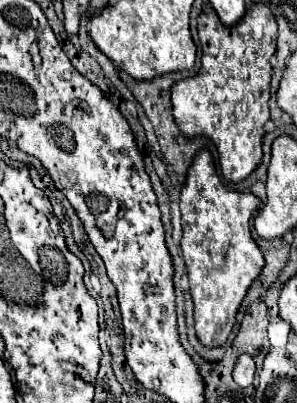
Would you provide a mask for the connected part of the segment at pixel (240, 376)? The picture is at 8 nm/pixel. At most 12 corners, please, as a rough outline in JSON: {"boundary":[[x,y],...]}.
{"boundary":[[240,355],[234,371],[234,381],[240,387],[254,381],[254,359]]}

